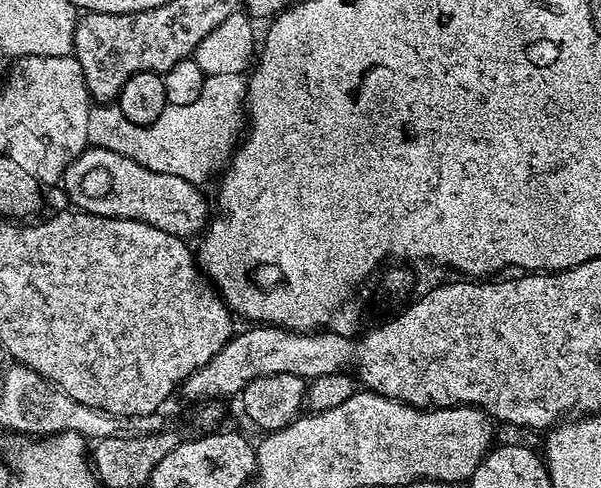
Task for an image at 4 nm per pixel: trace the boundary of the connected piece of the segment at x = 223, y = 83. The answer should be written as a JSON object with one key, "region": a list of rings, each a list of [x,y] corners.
{"region":[[[214,74],[213,76],[204,77],[204,85],[202,86],[202,94],[198,94],[195,102],[189,102],[187,106],[174,106],[169,104],[166,110],[162,110],[162,114],[154,122],[149,124],[135,124],[130,122],[130,118],[126,118],[126,114],[122,114],[122,110],[115,103],[96,104],[89,110],[89,122],[87,123],[87,133],[89,134],[88,143],[93,148],[105,148],[112,150],[114,154],[120,154],[126,158],[130,158],[134,162],[138,162],[138,166],[146,166],[146,170],[154,170],[158,174],[174,174],[174,178],[186,178],[186,182],[197,186],[203,185],[203,180],[208,180],[212,176],[212,172],[219,173],[221,169],[227,165],[232,159],[234,149],[237,147],[238,141],[242,136],[242,129],[246,124],[246,101],[248,98],[248,81],[244,76],[238,74]]]}

